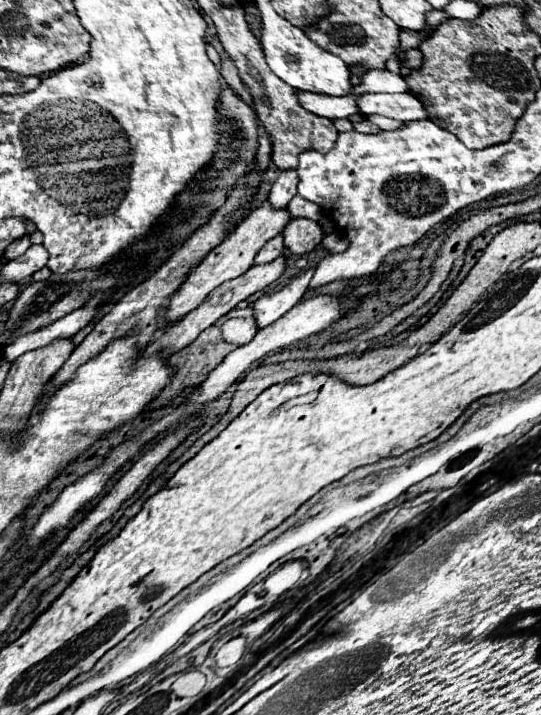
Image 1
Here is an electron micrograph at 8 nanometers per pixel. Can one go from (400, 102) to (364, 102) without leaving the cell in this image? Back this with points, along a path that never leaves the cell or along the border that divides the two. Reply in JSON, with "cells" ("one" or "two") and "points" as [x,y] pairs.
{"cells":"one","points":[[371,101]]}

